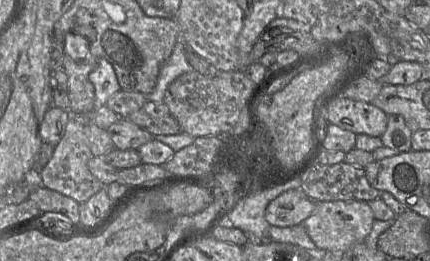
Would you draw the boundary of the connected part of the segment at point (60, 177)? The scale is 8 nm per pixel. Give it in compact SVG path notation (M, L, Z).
M88 115L71 116L63 138L54 147L52 158L39 171L44 187L70 197L78 203L86 202L94 194L105 188L88 168L89 160L94 157L88 145L84 127L89 120Z

